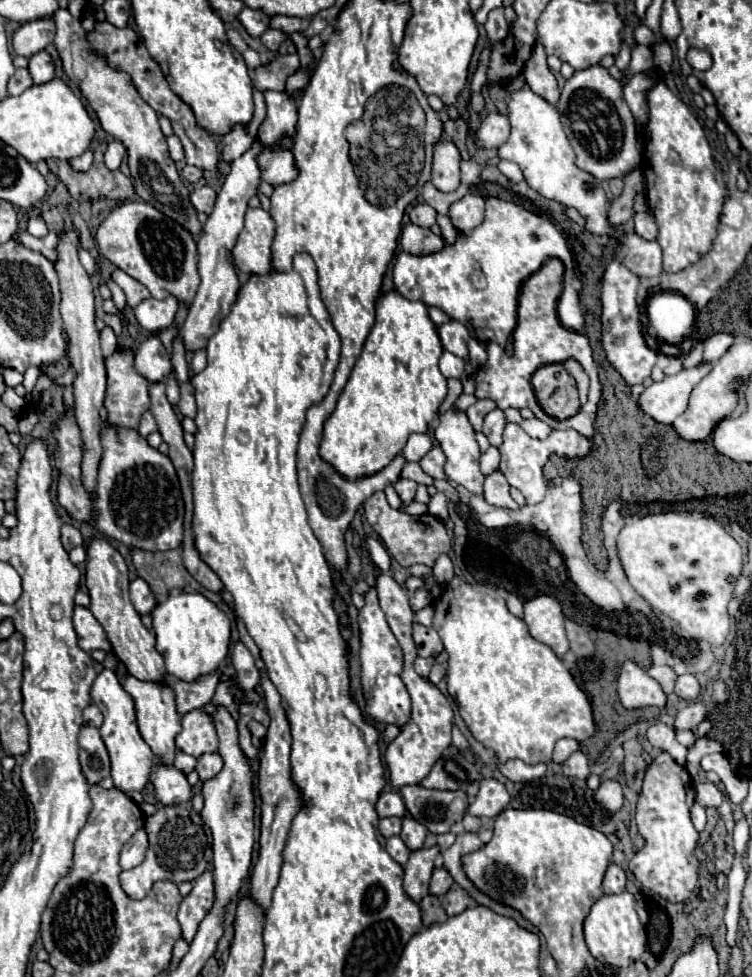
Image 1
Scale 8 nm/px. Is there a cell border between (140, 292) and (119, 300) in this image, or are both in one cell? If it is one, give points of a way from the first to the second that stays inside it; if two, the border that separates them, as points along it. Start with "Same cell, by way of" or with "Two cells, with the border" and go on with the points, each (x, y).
Two cells, with the border (110, 279), (112, 279), (112, 281), (116, 285), (118, 285), (118, 287), (120, 287), (122, 291), (124, 291), (127, 305)

